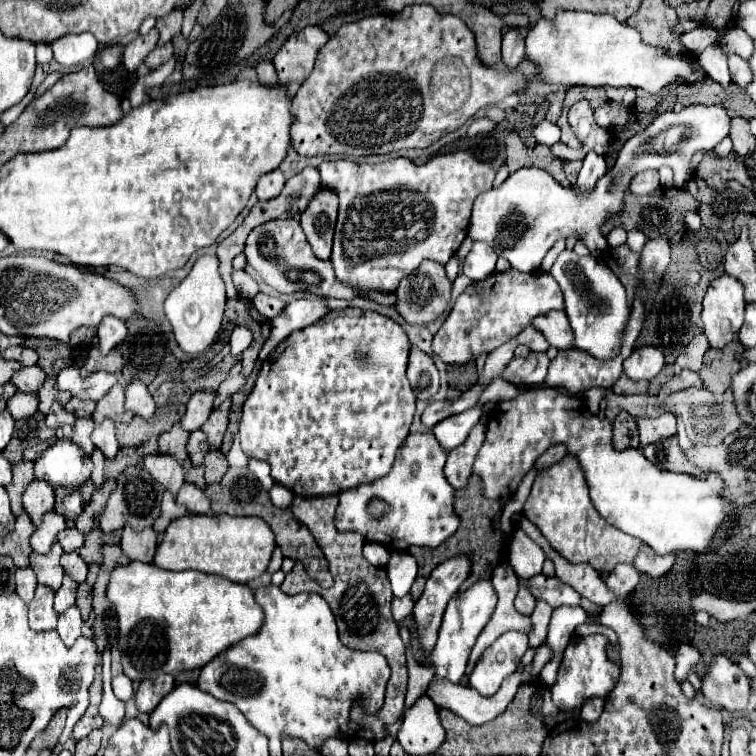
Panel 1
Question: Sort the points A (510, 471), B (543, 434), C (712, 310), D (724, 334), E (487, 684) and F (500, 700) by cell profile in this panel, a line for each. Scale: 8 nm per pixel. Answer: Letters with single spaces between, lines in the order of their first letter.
A B
C D
E
F

